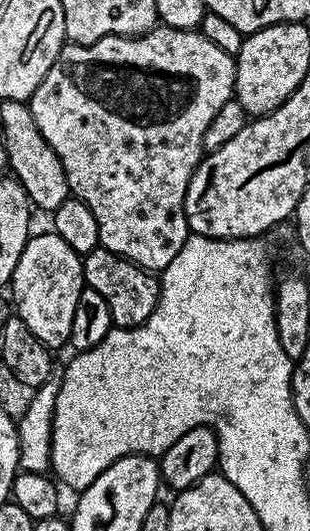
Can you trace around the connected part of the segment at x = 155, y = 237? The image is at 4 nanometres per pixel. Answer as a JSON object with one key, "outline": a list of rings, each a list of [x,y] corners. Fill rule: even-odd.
{"outline":[[[159,24],[155,29],[138,36],[110,34],[108,38],[97,40],[92,46],[64,45],[63,51],[49,68],[45,80],[37,84],[33,96],[29,99],[29,105],[33,112],[33,120],[37,120],[37,128],[41,128],[41,136],[45,136],[49,148],[57,152],[61,168],[65,168],[65,180],[69,184],[71,194],[89,204],[93,212],[93,217],[97,220],[100,247],[122,258],[128,258],[130,262],[136,262],[145,270],[161,272],[169,264],[173,264],[173,256],[181,252],[181,244],[185,244],[189,237],[183,205],[189,180],[205,157],[205,130],[209,128],[209,124],[213,124],[213,116],[217,116],[217,112],[221,112],[221,108],[225,108],[225,104],[232,101],[234,93],[235,60],[232,55],[221,52],[221,48],[217,48],[217,44],[213,44],[213,40],[206,38],[198,29],[182,30]]]}

